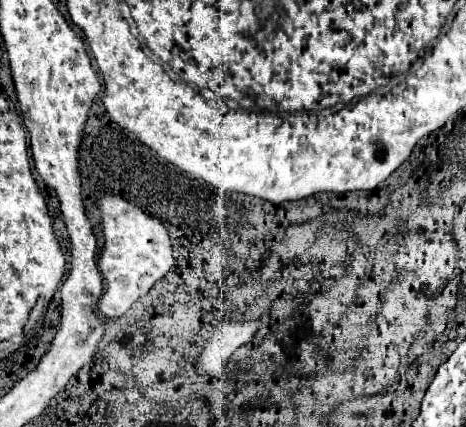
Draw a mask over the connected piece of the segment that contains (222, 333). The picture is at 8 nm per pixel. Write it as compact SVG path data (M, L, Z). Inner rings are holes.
M263 316L259 322L217 324L203 354L195 362L197 372L219 378L223 374L223 368L227 368L231 354L241 344L247 344L253 338L253 334L259 330L259 326L263 324L269 324L269 316Z

